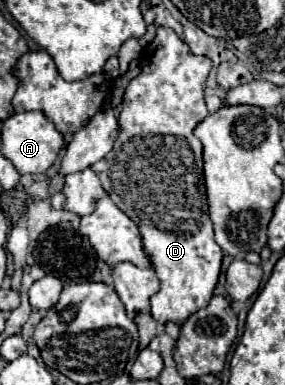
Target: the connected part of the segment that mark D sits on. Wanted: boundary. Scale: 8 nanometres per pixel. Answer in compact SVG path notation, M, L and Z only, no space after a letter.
M159 27L157 37L149 45L155 45L155 53L141 67L141 73L129 81L123 95L123 111L119 115L121 131L115 147L91 169L101 179L113 203L135 221L141 231L143 249L161 281L161 289L151 297L151 315L161 323L183 323L191 313L209 305L223 261L223 251L213 237L213 221L205 195L203 149L201 141L193 135L195 127L209 115L203 101L203 83L211 71L211 59L193 55L169 27Z

